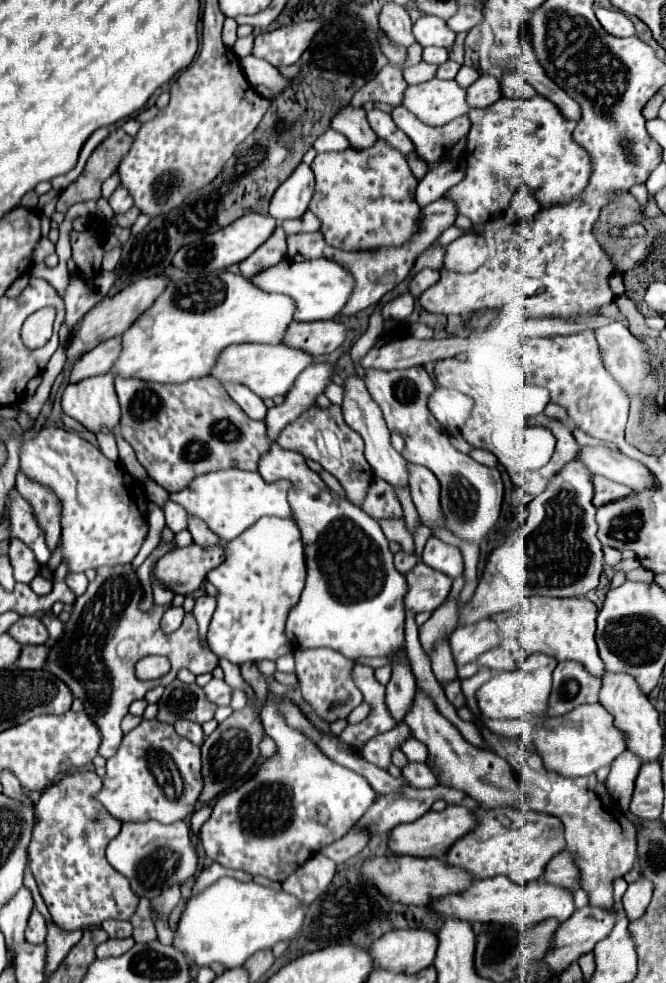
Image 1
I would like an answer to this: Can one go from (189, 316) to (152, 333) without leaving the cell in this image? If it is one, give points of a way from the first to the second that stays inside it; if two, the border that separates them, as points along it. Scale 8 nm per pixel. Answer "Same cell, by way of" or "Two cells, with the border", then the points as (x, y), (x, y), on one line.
Same cell, by way of (170, 331)

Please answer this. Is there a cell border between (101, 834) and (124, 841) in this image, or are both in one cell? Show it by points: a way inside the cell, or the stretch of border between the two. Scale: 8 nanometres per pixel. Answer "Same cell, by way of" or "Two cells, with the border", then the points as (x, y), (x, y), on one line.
Two cells, with the border (122, 823), (121, 831), (108, 843), (106, 857), (109, 864), (117, 872), (120, 872), (130, 880), (133, 892), (141, 898)

